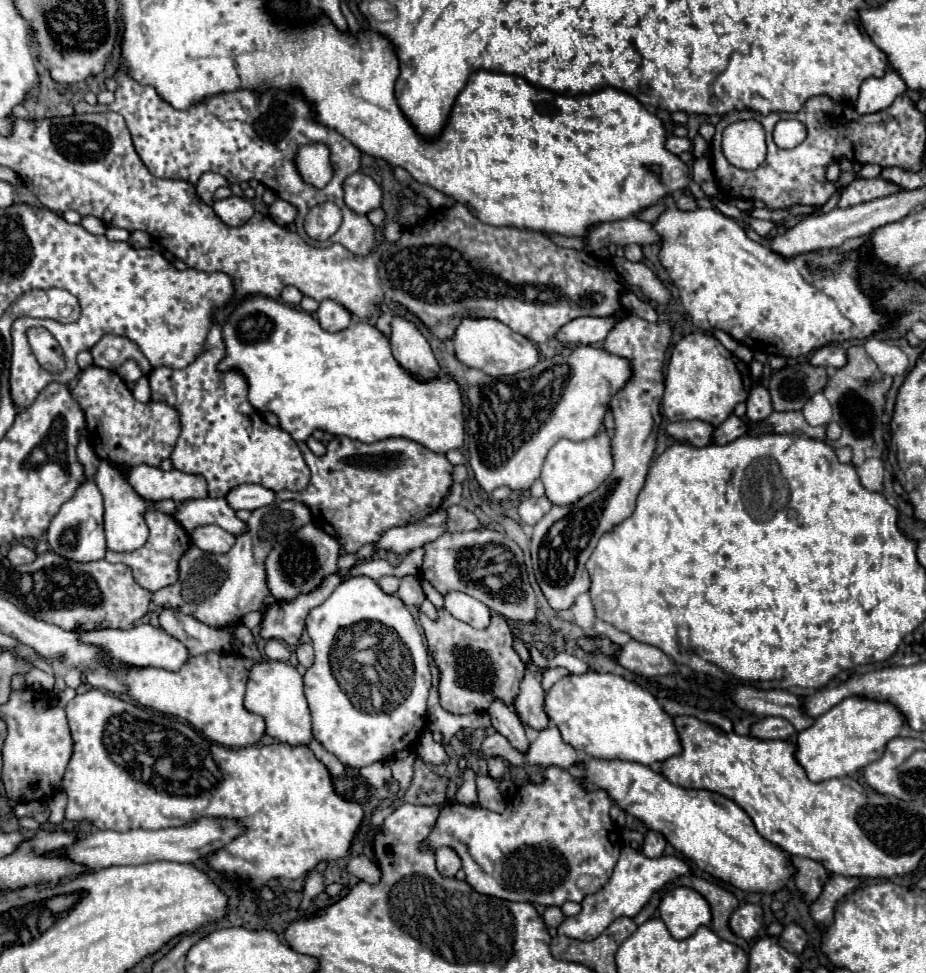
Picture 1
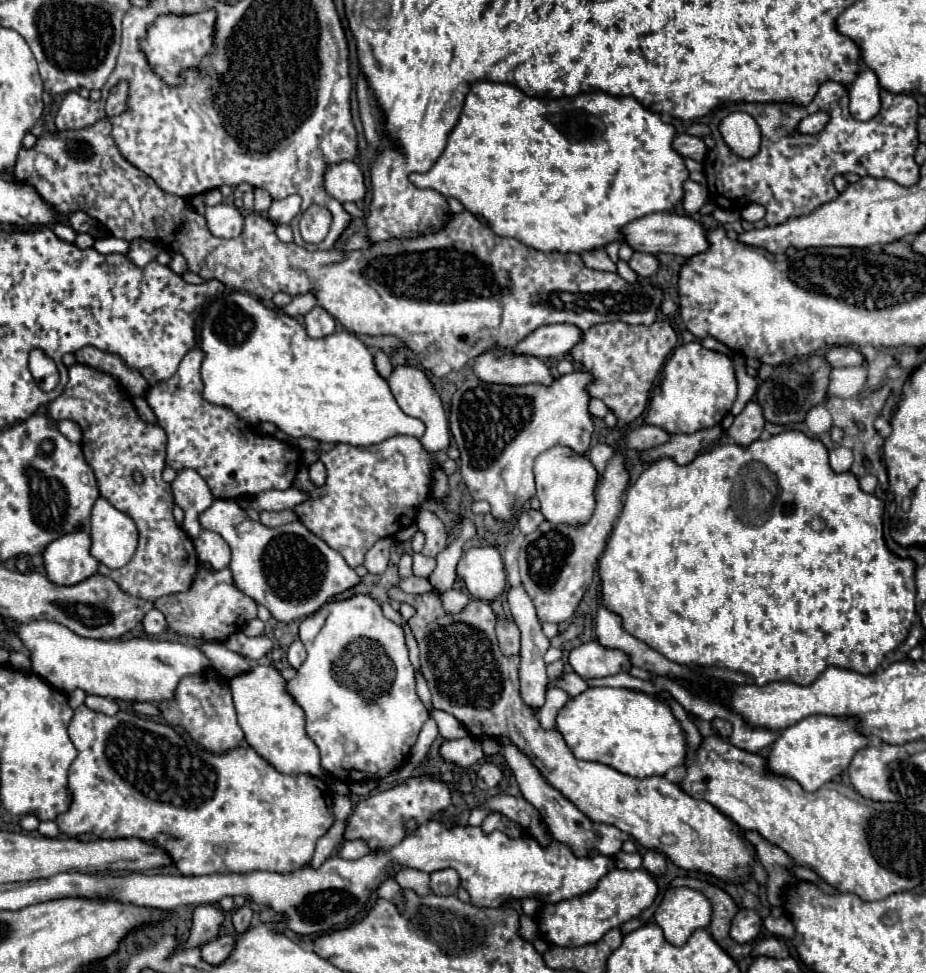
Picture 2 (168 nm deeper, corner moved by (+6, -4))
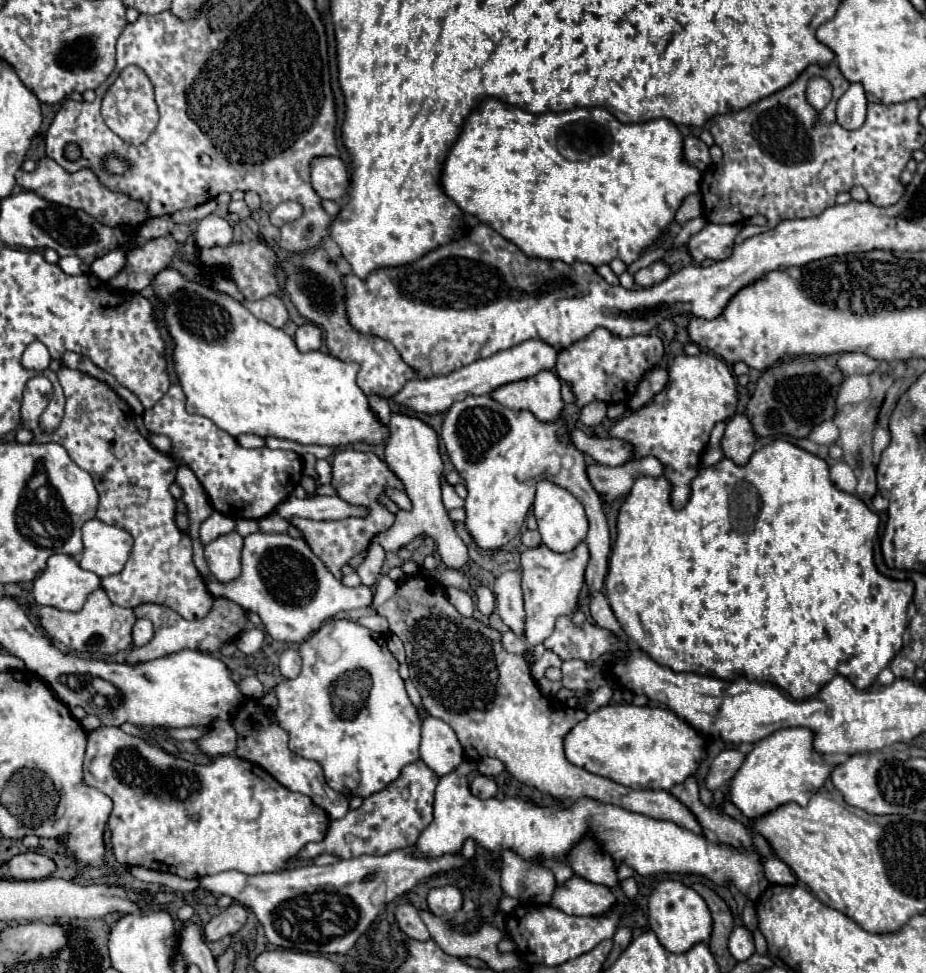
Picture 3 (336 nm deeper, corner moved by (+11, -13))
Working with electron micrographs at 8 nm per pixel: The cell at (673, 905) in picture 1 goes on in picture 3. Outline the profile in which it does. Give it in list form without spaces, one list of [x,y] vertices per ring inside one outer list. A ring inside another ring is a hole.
[[[667,879],[667,881],[659,881],[649,897],[649,925],[667,951],[685,953],[693,945],[709,941],[713,919],[711,919],[709,907],[705,905],[703,897],[697,891],[693,891],[691,887],[685,887],[679,881]]]

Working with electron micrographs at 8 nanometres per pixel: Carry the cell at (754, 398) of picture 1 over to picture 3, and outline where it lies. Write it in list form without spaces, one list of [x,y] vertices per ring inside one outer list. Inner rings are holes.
[[[735,415],[727,421],[721,449],[735,465],[745,465],[755,451],[755,433],[745,415]]]

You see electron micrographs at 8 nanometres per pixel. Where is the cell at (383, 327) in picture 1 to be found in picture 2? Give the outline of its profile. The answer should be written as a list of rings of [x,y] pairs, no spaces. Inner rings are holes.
[[[372,348],[372,354],[374,354],[374,360],[376,360],[376,370],[380,372],[380,376],[388,378],[390,372],[392,372],[392,362],[390,362],[388,354],[382,348]]]

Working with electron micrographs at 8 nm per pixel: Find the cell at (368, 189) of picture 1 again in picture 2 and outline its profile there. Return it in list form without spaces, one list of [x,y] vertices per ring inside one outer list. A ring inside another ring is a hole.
[[[340,162],[326,170],[324,174],[326,192],[338,202],[362,202],[366,196],[364,174],[354,162]]]

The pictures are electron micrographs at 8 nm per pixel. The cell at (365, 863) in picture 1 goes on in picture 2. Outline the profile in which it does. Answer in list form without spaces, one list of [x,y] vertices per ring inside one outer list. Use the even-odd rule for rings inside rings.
[[[384,880],[382,884],[378,884],[378,888],[376,888],[376,894],[378,896],[382,896],[382,898],[386,898],[386,900],[392,900],[392,902],[396,902],[398,904],[398,908],[402,906],[402,900],[400,900],[400,886],[396,884],[396,880]]]

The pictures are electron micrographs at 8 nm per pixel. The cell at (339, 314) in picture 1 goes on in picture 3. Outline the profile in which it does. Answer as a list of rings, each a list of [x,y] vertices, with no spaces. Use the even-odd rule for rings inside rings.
[[[305,323],[297,329],[295,333],[295,345],[301,353],[307,353],[307,351],[317,351],[321,349],[323,345],[323,333],[317,325],[313,323]]]

